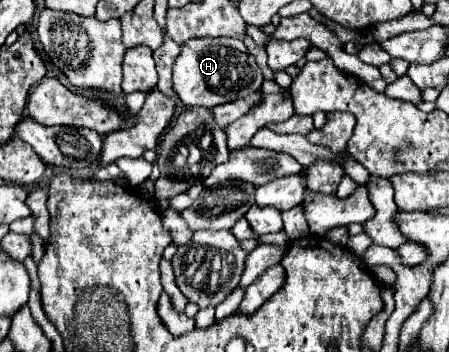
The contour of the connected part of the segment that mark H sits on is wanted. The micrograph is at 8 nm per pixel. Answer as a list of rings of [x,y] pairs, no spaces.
[[[231,37],[223,39],[189,39],[173,67],[173,91],[187,107],[215,107],[233,99],[247,97],[261,89],[263,73],[255,57],[243,43]]]

